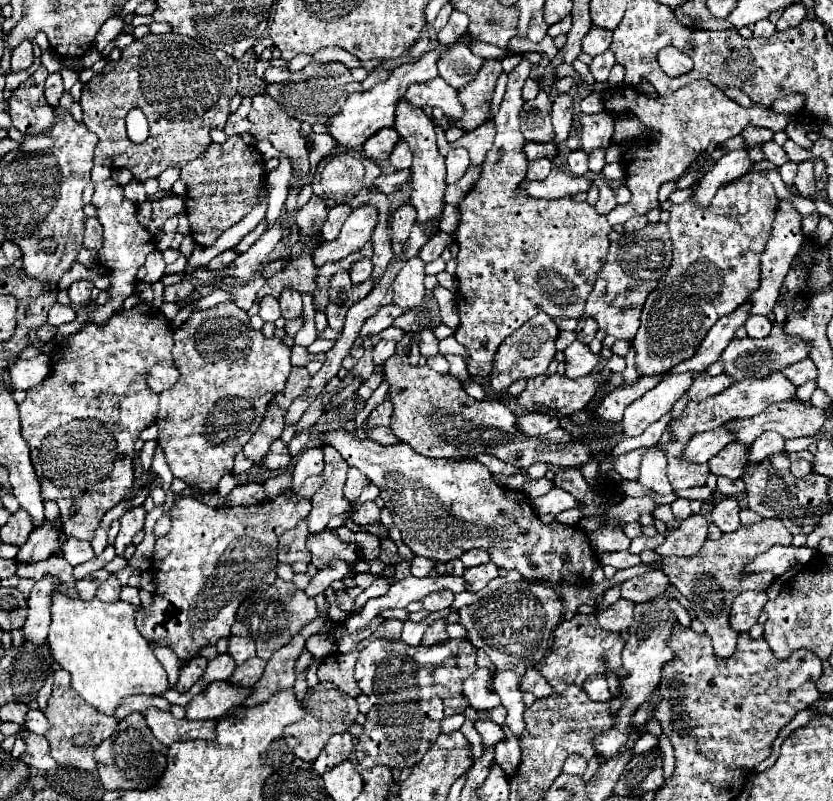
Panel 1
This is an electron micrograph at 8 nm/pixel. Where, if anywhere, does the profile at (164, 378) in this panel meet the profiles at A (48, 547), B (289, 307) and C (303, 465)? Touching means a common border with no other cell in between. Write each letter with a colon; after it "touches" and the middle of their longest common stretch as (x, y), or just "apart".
A: apart
B: apart
C: apart

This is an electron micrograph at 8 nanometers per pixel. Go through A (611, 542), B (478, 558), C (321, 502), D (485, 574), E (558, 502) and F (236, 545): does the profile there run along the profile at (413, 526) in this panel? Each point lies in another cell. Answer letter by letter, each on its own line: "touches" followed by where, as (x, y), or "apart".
A: touches (591, 544)
B: touches (477, 548)
C: touches (338, 453)
D: touches (495, 563)
E: touches (533, 508)
F: apart

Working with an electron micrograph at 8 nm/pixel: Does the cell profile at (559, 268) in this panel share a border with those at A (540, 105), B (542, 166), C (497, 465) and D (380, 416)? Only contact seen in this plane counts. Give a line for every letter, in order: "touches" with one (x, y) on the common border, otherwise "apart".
A: touches (520, 125)
B: touches (525, 170)
C: apart
D: apart

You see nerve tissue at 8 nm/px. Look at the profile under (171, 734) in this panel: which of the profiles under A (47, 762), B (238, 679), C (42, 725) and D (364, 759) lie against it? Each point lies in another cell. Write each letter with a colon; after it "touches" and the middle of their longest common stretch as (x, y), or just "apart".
A: apart
B: apart
C: apart
D: apart

